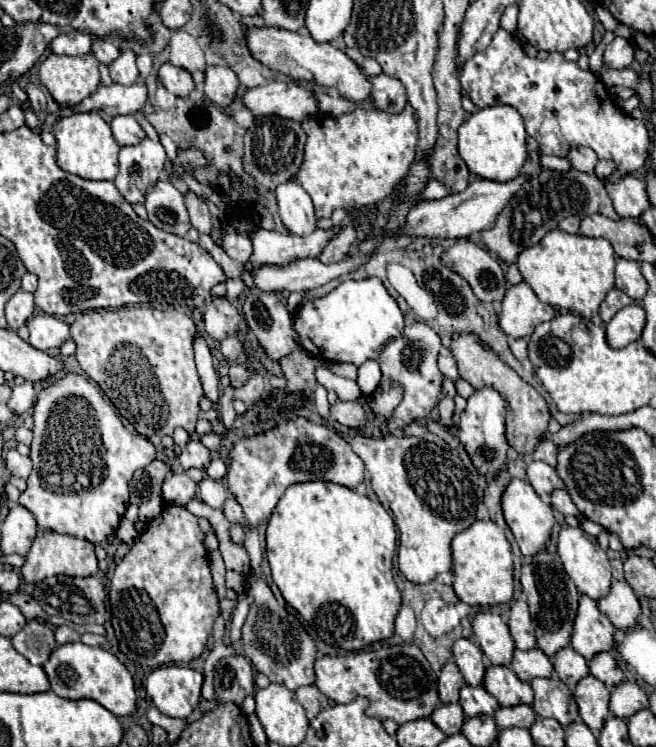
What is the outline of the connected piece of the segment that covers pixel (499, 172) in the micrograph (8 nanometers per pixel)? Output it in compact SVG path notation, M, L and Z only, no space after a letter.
M510 105L484 107L472 113L458 129L458 151L468 169L490 181L510 181L526 161L526 131L520 113Z

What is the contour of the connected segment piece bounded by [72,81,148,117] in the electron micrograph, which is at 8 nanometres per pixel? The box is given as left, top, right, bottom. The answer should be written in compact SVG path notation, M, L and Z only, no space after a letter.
M136 81L130 87L114 83L110 87L98 87L98 91L92 93L92 97L86 97L80 105L72 109L76 111L102 109L108 115L116 117L116 115L128 115L128 113L140 111L146 99L148 99L148 89L142 81Z

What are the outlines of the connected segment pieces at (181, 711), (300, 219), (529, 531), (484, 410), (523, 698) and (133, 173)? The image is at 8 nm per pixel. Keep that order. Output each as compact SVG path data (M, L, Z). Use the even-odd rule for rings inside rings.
M160 667L146 679L146 693L160 713L186 719L200 703L202 673L190 667Z
M288 179L276 187L278 213L290 233L308 235L316 229L316 217L310 195L296 179Z
M510 479L510 483L506 485L506 489L502 493L502 511L504 511L504 519L510 527L510 531L514 533L514 539L516 539L520 551L524 555L536 555L540 551L540 547L548 541L550 531L552 531L552 525L554 525L552 507L542 503L542 499L536 495L536 491L532 489L532 485L528 481Z
M484 387L484 389L474 391L474 395L468 397L468 405L460 417L458 439L464 445L466 453L470 455L472 463L486 477L496 475L506 465L508 443L504 437L504 415L506 415L506 401L500 397L500 393L496 389Z
M490 665L484 675L484 689L498 699L500 705L532 703L532 687L516 677L506 665Z
M152 139L120 149L120 171L114 185L128 203L144 201L144 195L160 179L166 163L166 151Z

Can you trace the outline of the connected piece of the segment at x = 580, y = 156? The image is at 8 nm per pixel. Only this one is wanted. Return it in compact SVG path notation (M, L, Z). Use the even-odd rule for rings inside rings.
M588 147L570 149L566 157L570 159L570 163L572 163L574 169L584 171L584 173L594 173L594 167L596 167L596 163L598 163L596 153L592 153L592 149L588 149Z

